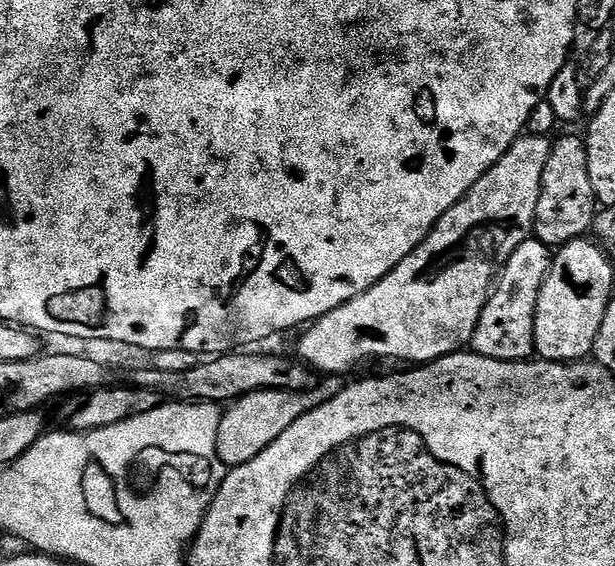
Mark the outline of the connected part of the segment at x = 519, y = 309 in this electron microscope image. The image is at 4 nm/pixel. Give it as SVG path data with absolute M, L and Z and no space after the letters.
M534 237L524 238L522 243L513 249L513 253L506 256L503 271L498 272L493 283L493 290L488 294L486 303L483 304L479 320L475 326L475 331L471 334L469 347L474 354L490 359L500 359L506 363L523 361L532 354L533 344L531 342L531 329L533 327L533 317L535 316L535 305L541 285L547 276L547 270L551 267L553 255L547 244Z

